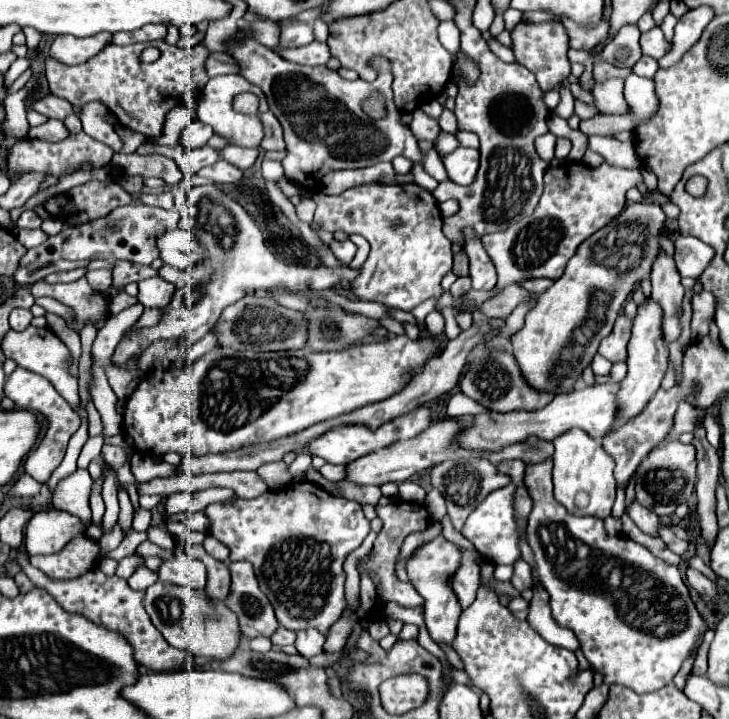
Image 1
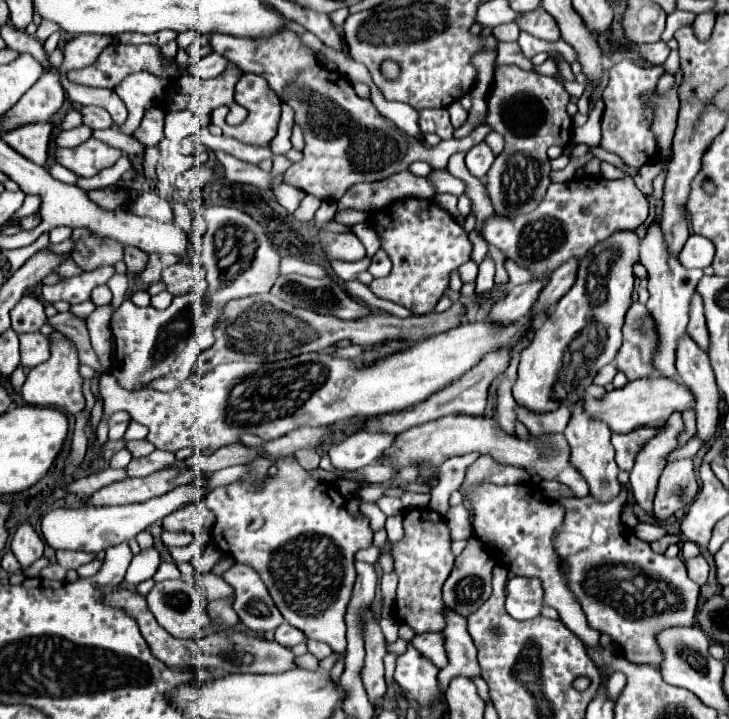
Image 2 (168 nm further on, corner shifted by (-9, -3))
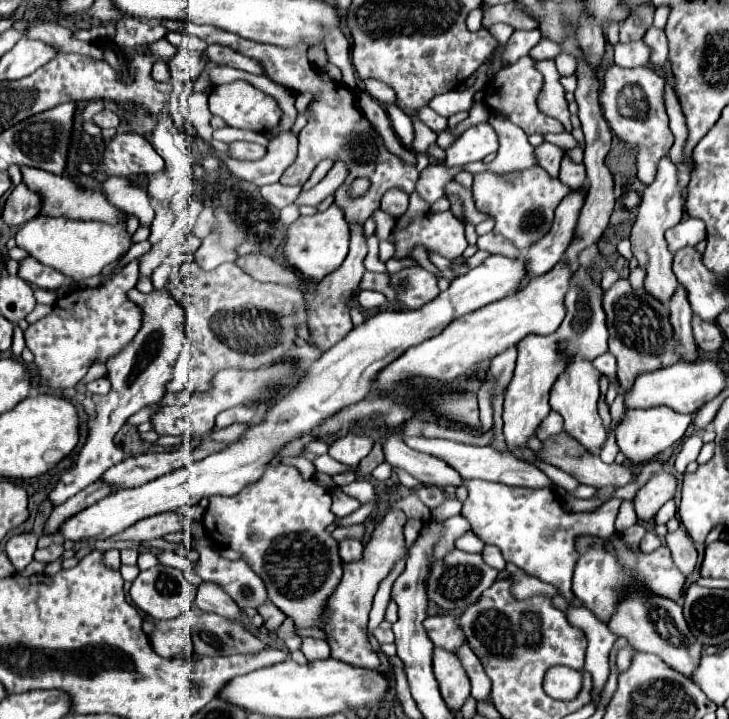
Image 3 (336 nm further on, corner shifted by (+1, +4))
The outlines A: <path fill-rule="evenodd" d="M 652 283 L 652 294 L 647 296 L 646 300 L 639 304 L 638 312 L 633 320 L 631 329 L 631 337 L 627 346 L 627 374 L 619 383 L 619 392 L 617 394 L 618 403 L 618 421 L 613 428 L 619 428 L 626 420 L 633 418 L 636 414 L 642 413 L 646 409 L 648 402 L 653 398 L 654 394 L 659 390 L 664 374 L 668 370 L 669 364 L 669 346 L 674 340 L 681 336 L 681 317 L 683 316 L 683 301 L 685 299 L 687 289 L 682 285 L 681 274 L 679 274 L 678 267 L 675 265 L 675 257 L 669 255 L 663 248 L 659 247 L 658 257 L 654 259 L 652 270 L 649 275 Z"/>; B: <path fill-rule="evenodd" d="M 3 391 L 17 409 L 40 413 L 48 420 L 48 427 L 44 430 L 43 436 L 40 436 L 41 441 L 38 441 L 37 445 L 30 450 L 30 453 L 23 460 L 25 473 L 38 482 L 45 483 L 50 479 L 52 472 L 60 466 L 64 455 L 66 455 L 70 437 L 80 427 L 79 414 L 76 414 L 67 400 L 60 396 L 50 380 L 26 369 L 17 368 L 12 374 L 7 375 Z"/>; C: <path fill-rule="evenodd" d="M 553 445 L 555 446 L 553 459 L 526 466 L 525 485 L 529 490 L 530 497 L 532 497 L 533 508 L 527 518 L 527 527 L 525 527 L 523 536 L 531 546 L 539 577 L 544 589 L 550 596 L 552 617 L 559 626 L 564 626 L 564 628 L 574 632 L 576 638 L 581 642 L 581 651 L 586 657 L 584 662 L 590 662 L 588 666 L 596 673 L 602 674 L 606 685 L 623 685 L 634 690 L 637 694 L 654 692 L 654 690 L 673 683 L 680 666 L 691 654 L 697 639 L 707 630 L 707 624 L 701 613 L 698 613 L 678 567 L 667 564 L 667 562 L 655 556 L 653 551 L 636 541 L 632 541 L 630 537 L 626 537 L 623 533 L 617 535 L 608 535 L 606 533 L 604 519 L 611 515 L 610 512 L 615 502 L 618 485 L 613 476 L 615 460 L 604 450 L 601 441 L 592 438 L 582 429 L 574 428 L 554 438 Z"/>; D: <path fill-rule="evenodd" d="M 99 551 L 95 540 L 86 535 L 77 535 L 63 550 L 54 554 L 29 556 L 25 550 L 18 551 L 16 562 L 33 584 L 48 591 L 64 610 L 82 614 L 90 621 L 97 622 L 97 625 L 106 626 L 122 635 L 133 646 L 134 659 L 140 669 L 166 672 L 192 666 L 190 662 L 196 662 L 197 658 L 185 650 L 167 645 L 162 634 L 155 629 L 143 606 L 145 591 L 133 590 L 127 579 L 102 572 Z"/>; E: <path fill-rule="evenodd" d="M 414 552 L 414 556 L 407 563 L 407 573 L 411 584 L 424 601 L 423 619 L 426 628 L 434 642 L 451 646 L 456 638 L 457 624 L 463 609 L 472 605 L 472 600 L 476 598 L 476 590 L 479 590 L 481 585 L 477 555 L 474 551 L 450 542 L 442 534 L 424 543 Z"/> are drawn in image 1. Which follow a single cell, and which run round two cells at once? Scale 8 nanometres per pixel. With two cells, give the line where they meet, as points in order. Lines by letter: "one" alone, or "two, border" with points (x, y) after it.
A: two, border (651, 296), (662, 310), (662, 336), (667, 342)
B: one
C: two, border (553, 459), (553, 497), (575, 515), (593, 515), (603, 519)
D: two, border (29, 556), (28, 561), (33, 566), (56, 579), (78, 577), (99, 565)
E: two, border (459, 547), (460, 559), (451, 575), (450, 586), (462, 609)

